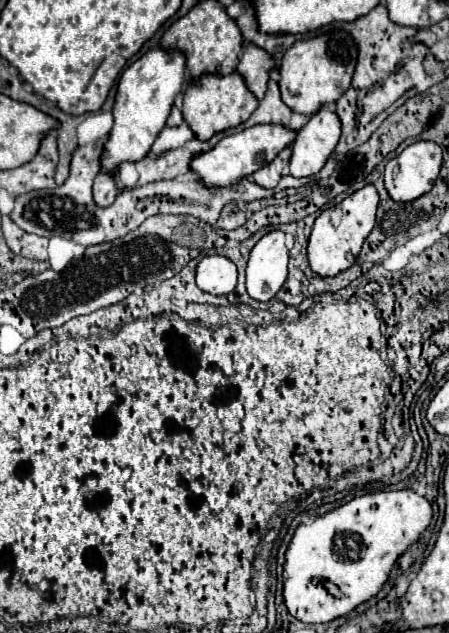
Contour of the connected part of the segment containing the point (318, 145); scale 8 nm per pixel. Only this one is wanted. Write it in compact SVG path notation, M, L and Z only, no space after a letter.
M328 106L314 112L292 144L290 174L296 178L314 176L322 170L340 138L340 118Z

